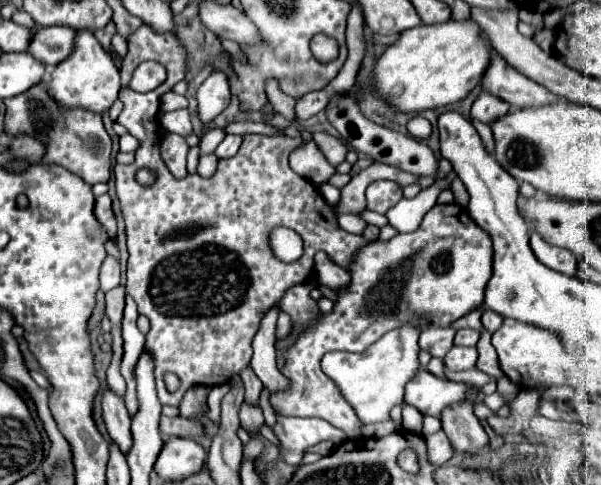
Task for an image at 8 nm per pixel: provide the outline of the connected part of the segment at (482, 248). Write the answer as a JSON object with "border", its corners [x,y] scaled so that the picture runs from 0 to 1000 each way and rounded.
{"border":[[[724,421],[704,449],[697,474],[684,482],[661,482],[647,499],[624,495],[601,524],[594,524],[594,540],[581,553],[584,590],[574,606],[561,606],[564,619],[551,647],[541,647],[531,668],[498,689],[494,705],[478,722],[474,759],[468,763],[481,784],[484,800],[478,808],[451,812],[451,837],[461,854],[474,858],[527,858],[561,878],[577,895],[577,903],[599,903],[602,872],[591,845],[577,825],[567,825],[567,808],[561,792],[534,767],[534,738],[551,722],[574,726],[607,726],[614,709],[634,697],[641,685],[657,672],[684,668],[684,660],[714,656],[717,668],[747,672],[754,660],[794,639],[804,623],[804,598],[820,561],[820,499],[817,487],[800,474],[777,441],[777,433],[764,421]]]}

